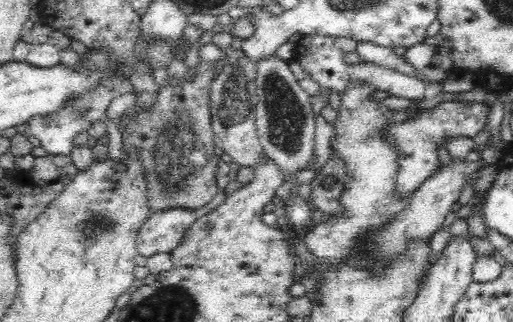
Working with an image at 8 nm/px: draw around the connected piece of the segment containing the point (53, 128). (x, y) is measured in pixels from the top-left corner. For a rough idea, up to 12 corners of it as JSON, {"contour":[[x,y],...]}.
{"contour":[[109,85],[34,116],[27,132],[47,154],[69,155],[73,137],[104,117]]}

